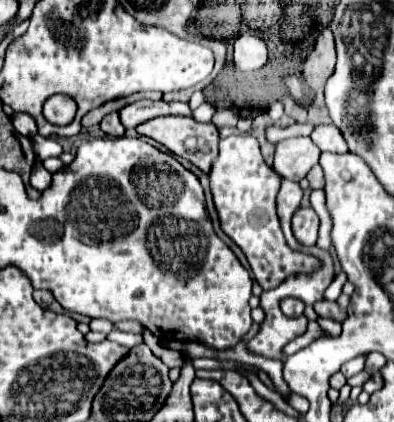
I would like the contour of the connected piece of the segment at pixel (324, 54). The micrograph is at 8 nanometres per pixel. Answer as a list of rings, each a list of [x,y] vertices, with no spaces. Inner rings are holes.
[[[324,29],[316,43],[312,53],[308,53],[304,67],[302,67],[302,77],[306,85],[316,93],[316,103],[322,103],[322,85],[324,79],[332,75],[334,71],[334,59],[336,59],[336,49],[334,49],[334,39],[330,29]]]

